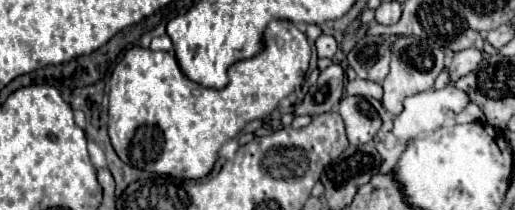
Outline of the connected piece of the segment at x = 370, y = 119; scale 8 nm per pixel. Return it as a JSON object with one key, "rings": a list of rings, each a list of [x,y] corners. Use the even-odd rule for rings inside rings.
{"rings":[[[344,96],[340,100],[340,116],[346,124],[346,134],[350,144],[360,146],[370,142],[380,130],[380,116],[376,108],[362,96]]]}

